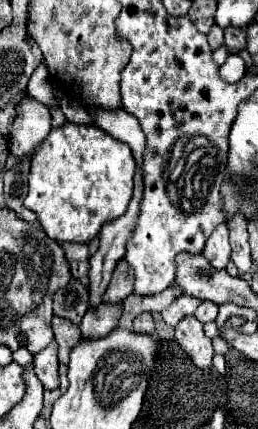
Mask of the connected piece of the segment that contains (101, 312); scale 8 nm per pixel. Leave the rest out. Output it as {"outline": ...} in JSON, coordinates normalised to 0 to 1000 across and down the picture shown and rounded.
{"outline":[[[391,709],[368,723],[345,723],[314,751],[314,783],[322,788],[391,788],[422,779],[469,741],[469,709],[422,713]]]}

